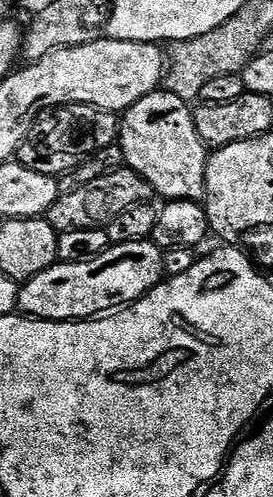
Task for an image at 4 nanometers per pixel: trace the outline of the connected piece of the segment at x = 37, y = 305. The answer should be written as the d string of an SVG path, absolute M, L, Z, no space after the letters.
M148 239L112 245L89 263L56 263L22 282L18 312L37 321L85 321L130 307L164 280L164 250Z

